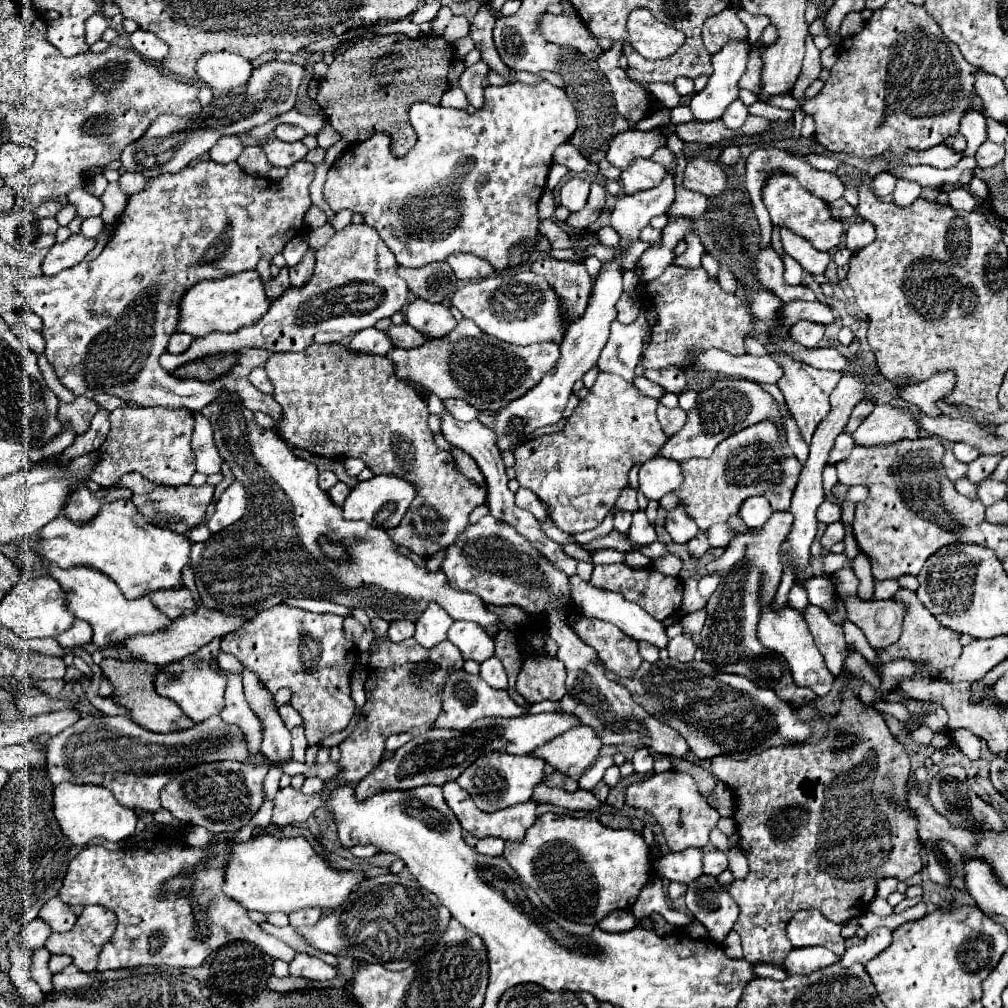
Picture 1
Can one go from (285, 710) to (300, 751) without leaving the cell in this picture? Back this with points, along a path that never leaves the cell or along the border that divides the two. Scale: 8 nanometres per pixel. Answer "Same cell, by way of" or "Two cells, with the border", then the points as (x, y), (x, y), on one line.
Two cells, with the border (290, 730), (294, 729), (294, 727), (305, 728)

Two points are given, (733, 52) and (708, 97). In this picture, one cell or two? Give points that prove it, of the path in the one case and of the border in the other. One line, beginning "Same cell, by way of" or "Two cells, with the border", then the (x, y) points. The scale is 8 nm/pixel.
Same cell, by way of (712, 101)

